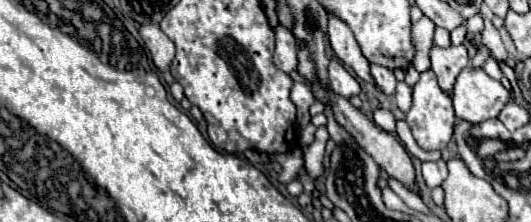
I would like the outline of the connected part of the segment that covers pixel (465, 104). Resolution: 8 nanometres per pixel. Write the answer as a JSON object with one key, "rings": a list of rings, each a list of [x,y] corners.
{"rings":[[[464,67],[454,83],[454,111],[458,119],[468,123],[482,123],[498,117],[502,107],[510,101],[508,89],[486,75],[480,67]]]}

